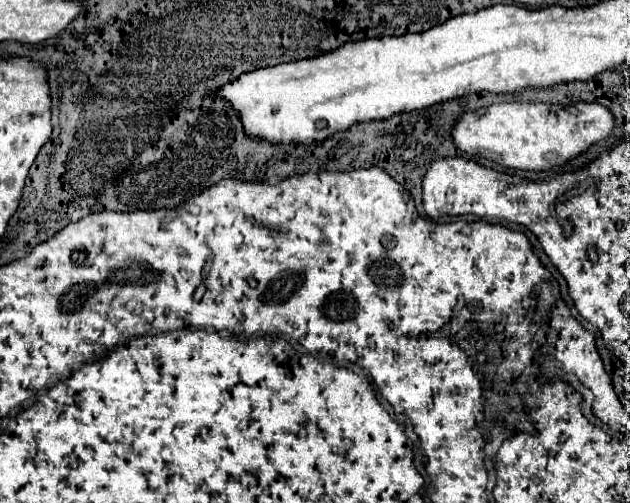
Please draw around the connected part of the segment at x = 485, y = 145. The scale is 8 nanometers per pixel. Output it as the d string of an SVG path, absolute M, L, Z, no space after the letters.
M511 101L463 113L463 117L455 121L451 137L455 147L469 155L481 155L511 169L541 171L567 163L593 143L611 135L613 129L613 113L599 103L573 103L561 109L561 105L541 101Z

